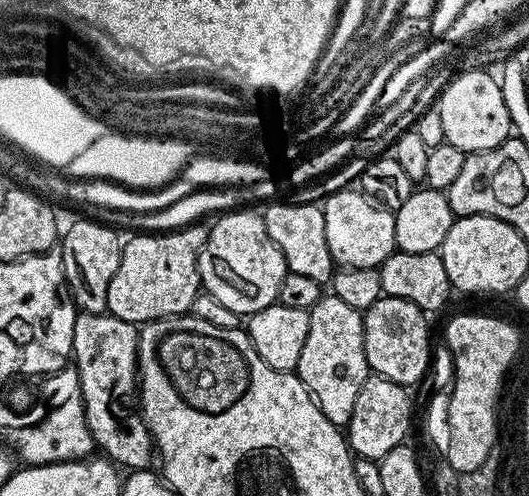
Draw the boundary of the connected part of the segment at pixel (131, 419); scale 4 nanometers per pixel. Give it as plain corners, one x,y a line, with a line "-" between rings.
76,313
70,353
78,372
84,404
84,420
95,447
115,466
127,471
150,470
156,458
154,442
141,413
136,409
138,392
139,327
112,313

